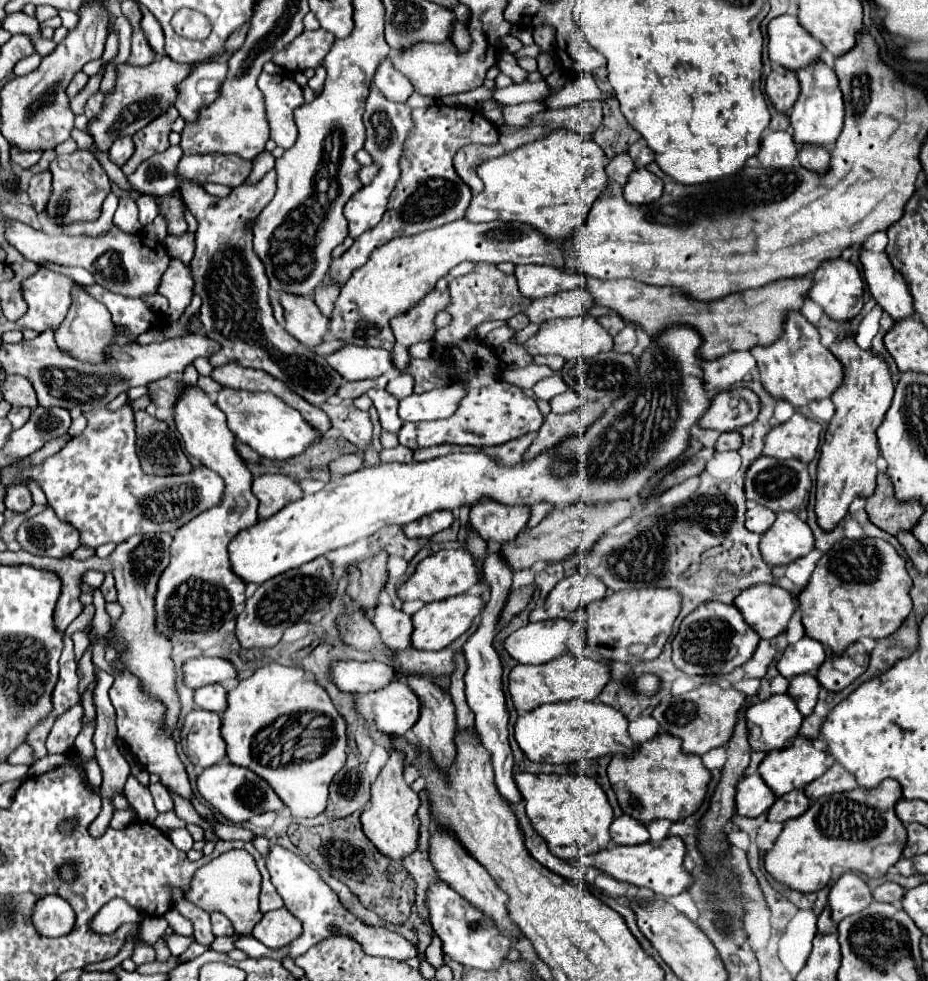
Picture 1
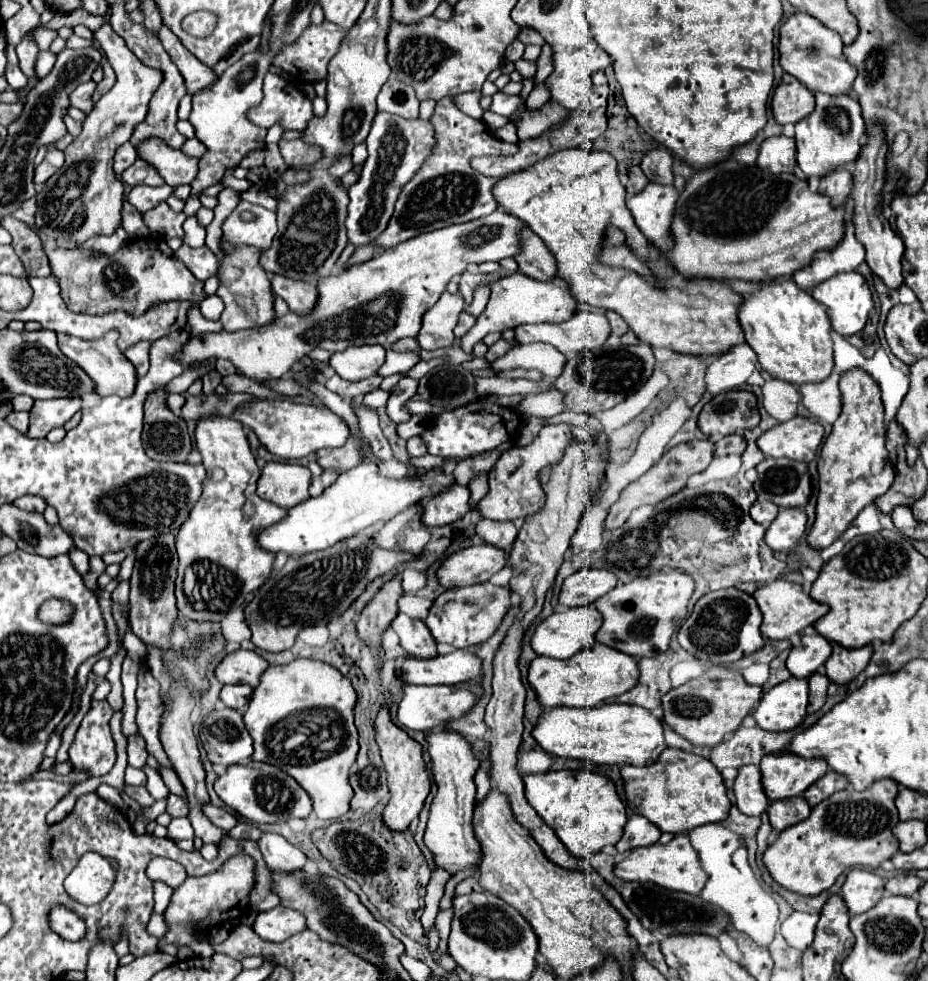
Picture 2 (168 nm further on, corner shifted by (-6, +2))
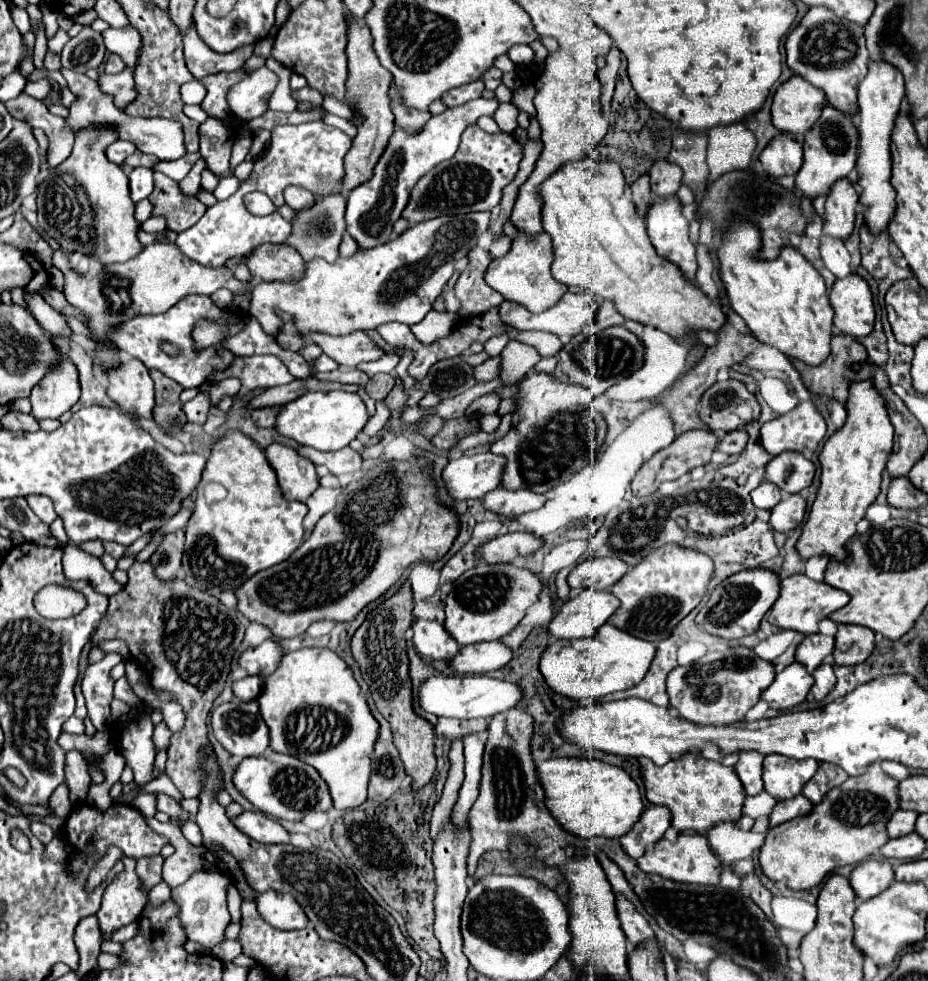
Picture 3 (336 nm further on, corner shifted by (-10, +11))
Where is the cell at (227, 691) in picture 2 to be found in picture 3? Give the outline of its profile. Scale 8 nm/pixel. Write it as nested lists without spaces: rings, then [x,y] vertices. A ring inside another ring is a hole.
[[[246,676],[242,680],[236,680],[232,684],[232,690],[234,690],[234,696],[240,698],[242,702],[252,702],[254,698],[260,696],[262,686],[264,686],[264,680],[260,676]]]

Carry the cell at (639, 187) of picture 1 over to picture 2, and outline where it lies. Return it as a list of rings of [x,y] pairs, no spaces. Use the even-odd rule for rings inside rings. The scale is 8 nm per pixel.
[[[648,183],[640,193],[628,197],[626,201],[638,229],[662,251],[668,251],[672,247],[670,221],[676,199],[678,191],[674,185]]]

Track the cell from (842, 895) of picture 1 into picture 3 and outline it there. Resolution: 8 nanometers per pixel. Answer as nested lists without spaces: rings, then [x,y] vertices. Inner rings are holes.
[[[888,860],[860,862],[850,874],[850,884],[860,900],[868,900],[884,892],[894,880],[894,870]]]

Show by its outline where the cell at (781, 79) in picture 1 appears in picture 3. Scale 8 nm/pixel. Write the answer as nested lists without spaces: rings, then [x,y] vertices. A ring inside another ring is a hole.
[[[792,76],[774,94],[772,124],[784,134],[802,138],[822,114],[824,100],[822,90],[804,82],[802,76]]]

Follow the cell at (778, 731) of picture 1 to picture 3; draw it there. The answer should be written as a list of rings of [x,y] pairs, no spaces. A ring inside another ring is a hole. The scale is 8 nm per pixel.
[[[794,662],[776,674],[774,682],[762,692],[762,700],[766,700],[774,710],[792,710],[806,700],[812,684],[812,674],[808,674],[800,662]]]

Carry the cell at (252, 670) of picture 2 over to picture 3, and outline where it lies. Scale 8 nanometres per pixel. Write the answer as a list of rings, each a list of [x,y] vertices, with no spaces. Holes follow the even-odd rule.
[[[266,640],[256,648],[246,650],[240,656],[240,666],[248,672],[248,674],[272,674],[278,664],[282,660],[282,646],[278,640]]]

